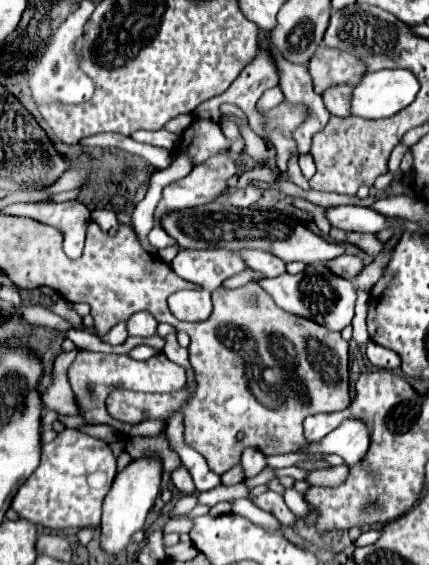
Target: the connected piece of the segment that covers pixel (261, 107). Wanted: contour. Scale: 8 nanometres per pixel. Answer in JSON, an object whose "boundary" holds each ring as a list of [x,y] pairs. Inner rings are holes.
{"boundary":[[[272,87],[268,89],[256,103],[258,111],[270,111],[274,105],[278,105],[280,101],[284,101],[284,93],[280,91],[280,87]]]}

